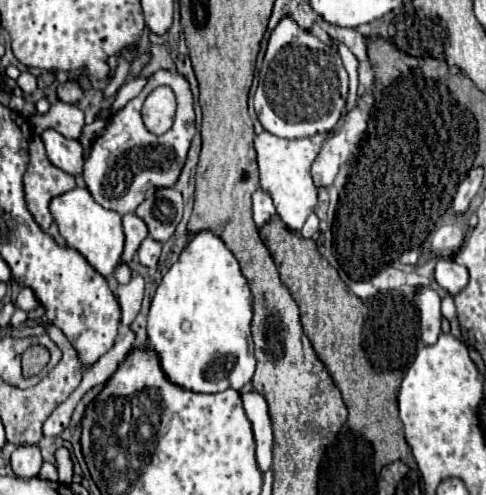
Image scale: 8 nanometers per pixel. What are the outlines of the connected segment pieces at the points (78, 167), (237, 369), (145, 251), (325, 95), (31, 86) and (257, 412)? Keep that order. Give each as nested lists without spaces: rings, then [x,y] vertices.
[[[43,130],[41,140],[47,150],[47,158],[61,170],[77,176],[83,172],[83,148],[77,140],[61,136],[57,130]]]
[[[199,232],[185,246],[179,260],[163,276],[147,316],[147,348],[159,356],[161,370],[169,382],[201,394],[217,394],[227,388],[241,390],[255,372],[251,346],[251,290],[239,270],[237,258],[225,248],[221,238],[211,232]]]
[[[145,238],[141,242],[141,248],[137,252],[139,256],[139,262],[143,266],[149,266],[149,268],[155,268],[157,266],[157,260],[159,260],[159,254],[161,254],[161,244],[153,238]]]
[[[283,18],[271,32],[259,86],[255,92],[255,112],[261,126],[279,138],[307,138],[331,130],[347,102],[347,72],[335,44],[325,44],[299,28],[291,18]]]
[[[29,70],[21,72],[21,76],[17,78],[17,85],[25,94],[33,94],[37,90],[37,76],[31,74]]]
[[[249,392],[249,394],[243,394],[243,406],[253,426],[257,466],[261,474],[265,474],[271,468],[271,448],[273,448],[273,432],[271,432],[271,420],[267,412],[267,402],[261,394]]]

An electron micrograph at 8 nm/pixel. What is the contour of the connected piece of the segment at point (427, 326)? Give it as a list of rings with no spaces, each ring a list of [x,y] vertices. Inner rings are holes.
[[[417,288],[415,300],[421,310],[421,340],[431,346],[441,334],[441,300],[431,288]]]

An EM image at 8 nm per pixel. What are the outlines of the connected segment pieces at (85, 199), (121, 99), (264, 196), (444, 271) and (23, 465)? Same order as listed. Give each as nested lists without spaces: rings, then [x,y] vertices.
[[[73,188],[61,196],[55,196],[49,204],[49,210],[67,246],[77,250],[101,276],[109,278],[113,270],[121,264],[121,252],[123,252],[123,242],[125,242],[121,216],[97,204],[87,188]]]
[[[133,78],[133,80],[129,80],[129,82],[125,82],[123,86],[121,86],[121,90],[119,90],[119,94],[115,96],[115,102],[113,102],[113,108],[111,108],[111,116],[113,114],[117,114],[129,100],[133,100],[141,90],[143,90],[143,86],[145,86],[145,78]]]
[[[261,188],[255,190],[255,194],[253,194],[253,222],[255,222],[255,226],[261,228],[273,214],[275,214],[275,206],[273,206],[269,194],[263,192]]]
[[[439,258],[437,266],[435,266],[435,280],[449,294],[457,294],[467,286],[469,274],[467,274],[465,266],[459,266],[455,260]]]
[[[19,446],[13,454],[11,454],[11,468],[15,472],[15,476],[21,478],[33,478],[39,474],[43,466],[43,458],[37,446]]]

